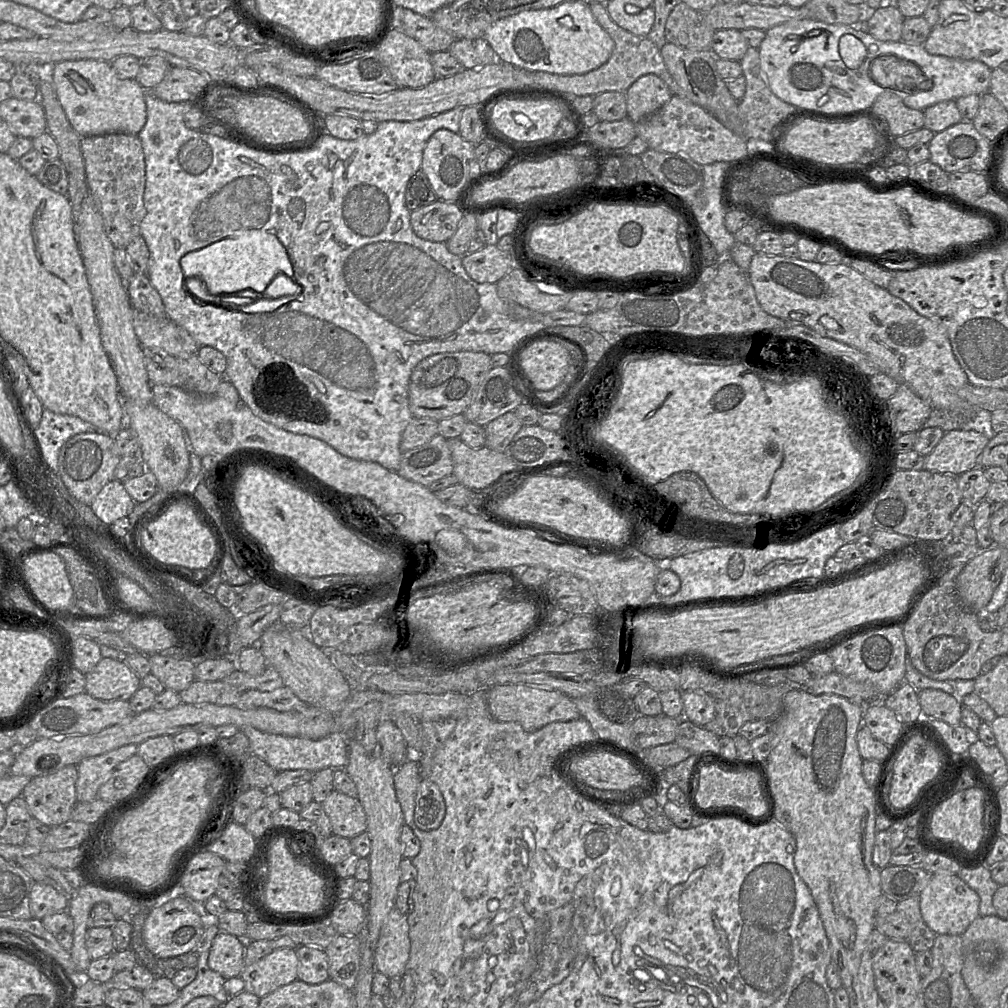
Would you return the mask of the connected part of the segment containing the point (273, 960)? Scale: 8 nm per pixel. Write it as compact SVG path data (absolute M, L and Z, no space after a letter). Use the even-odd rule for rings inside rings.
M280 948L251 965L246 965L240 975L244 990L263 998L281 986L298 979L298 958L293 948Z

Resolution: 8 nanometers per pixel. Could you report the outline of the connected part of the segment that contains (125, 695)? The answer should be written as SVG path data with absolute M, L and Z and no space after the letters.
M102 657L85 677L85 692L104 701L129 701L142 686L142 679L124 660L109 657Z

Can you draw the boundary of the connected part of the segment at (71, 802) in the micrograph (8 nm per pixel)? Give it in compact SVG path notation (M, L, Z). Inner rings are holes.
M77 765L33 777L21 794L32 817L50 827L69 821L77 804L77 777Z

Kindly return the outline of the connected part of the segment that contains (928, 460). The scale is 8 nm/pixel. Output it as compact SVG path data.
M952 430L925 456L924 469L942 474L960 476L979 466L979 457L989 438L976 430Z

